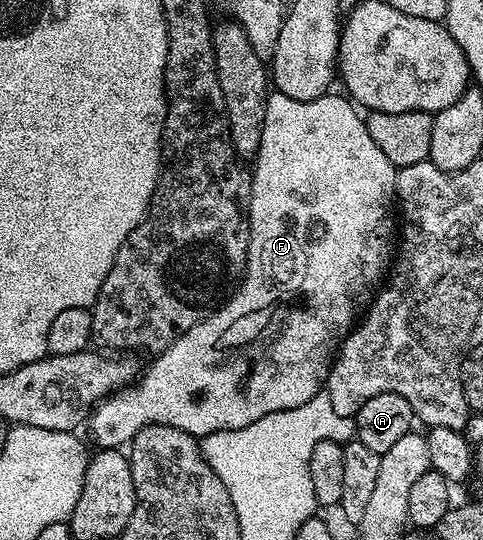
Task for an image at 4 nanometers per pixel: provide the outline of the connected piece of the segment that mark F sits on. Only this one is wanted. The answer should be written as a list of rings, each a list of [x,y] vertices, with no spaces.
[[[277,90],[271,91],[268,102],[264,106],[264,134],[260,138],[260,150],[253,161],[250,177],[250,241],[246,259],[246,276],[225,303],[215,308],[196,326],[192,326],[192,330],[176,338],[176,342],[172,342],[170,348],[157,353],[151,359],[154,361],[147,368],[145,365],[144,375],[137,381],[136,386],[123,388],[121,392],[116,392],[113,396],[101,401],[91,411],[88,429],[90,428],[91,434],[94,435],[99,449],[121,449],[133,441],[137,432],[144,430],[150,424],[176,426],[176,430],[184,430],[196,438],[224,430],[240,430],[244,426],[252,426],[252,422],[268,414],[304,406],[308,398],[323,391],[330,367],[334,365],[334,358],[338,355],[338,349],[342,347],[342,341],[354,327],[356,318],[361,317],[364,309],[371,303],[372,293],[383,283],[396,252],[398,169],[392,162],[388,162],[387,156],[380,151],[380,146],[372,142],[372,134],[368,134],[363,113],[345,95],[334,95],[327,94],[320,98],[312,98],[312,102],[296,102],[296,98],[288,98],[288,94]]]

